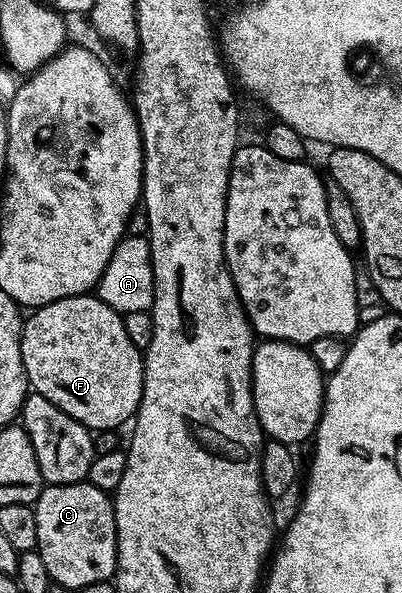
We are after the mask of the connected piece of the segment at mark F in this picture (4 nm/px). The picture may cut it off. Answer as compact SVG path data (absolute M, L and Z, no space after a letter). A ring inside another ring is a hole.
M88 294L85 296L70 296L61 298L57 302L49 302L45 306L34 309L23 321L23 341L21 342L21 354L23 355L23 365L27 375L27 383L36 393L44 395L45 398L53 402L53 405L60 407L65 414L69 414L77 422L90 430L119 430L122 424L132 419L139 410L139 403L143 397L143 365L145 363L144 353L133 342L129 342L129 334L125 334L123 316L114 312L104 300L98 295Z

